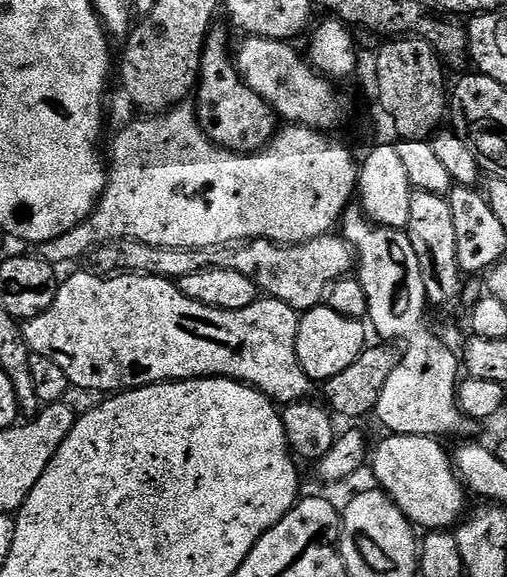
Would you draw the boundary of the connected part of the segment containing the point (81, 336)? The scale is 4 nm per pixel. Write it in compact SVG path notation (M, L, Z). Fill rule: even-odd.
M98 272L90 274L74 274L63 281L56 292L56 300L44 312L29 319L23 325L22 335L28 344L31 354L48 356L68 376L71 387L82 390L103 390L103 395L110 396L124 390L138 390L142 386L153 386L155 382L184 382L187 378L233 378L236 382L243 382L246 386L256 389L269 396L271 402L285 408L299 400L310 400L315 397L316 384L300 368L300 360L296 356L296 332L298 331L299 311L288 304L269 296L259 297L258 301L248 304L248 308L239 310L217 310L208 308L204 304L196 304L196 300L188 300L184 292L180 292L177 281L168 278L157 278L147 274L119 274L103 276Z

